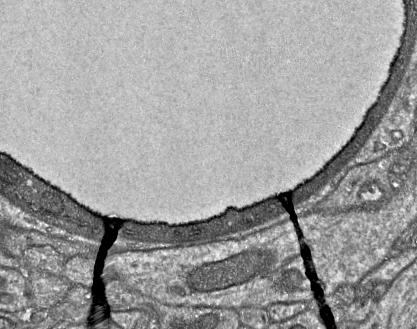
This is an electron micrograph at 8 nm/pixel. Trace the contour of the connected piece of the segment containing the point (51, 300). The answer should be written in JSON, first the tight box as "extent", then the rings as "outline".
{"extent":[25,270,71,310],"outline":[[[25,270],[25,272],[30,310],[51,309],[65,300],[71,287],[66,279],[38,270]]]}

